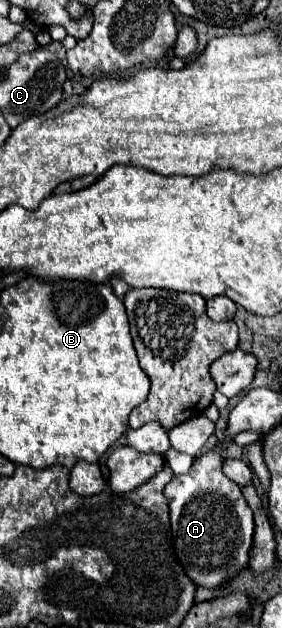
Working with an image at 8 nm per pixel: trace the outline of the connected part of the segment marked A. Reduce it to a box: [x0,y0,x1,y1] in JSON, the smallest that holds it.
[165,450,255,588]

